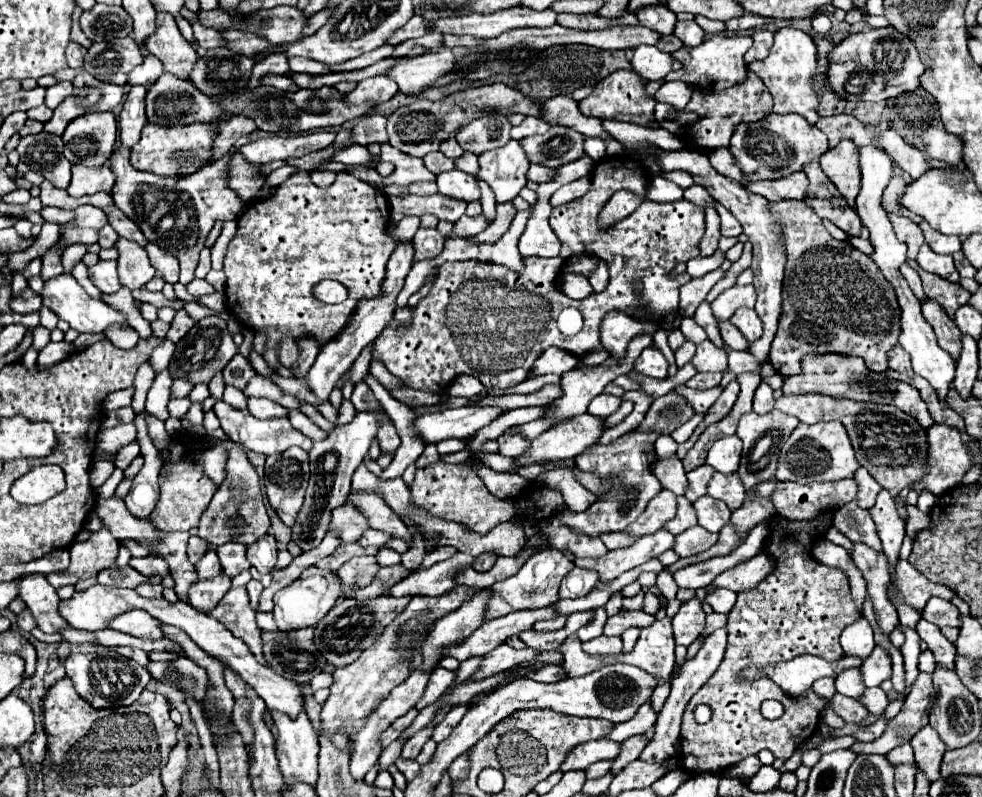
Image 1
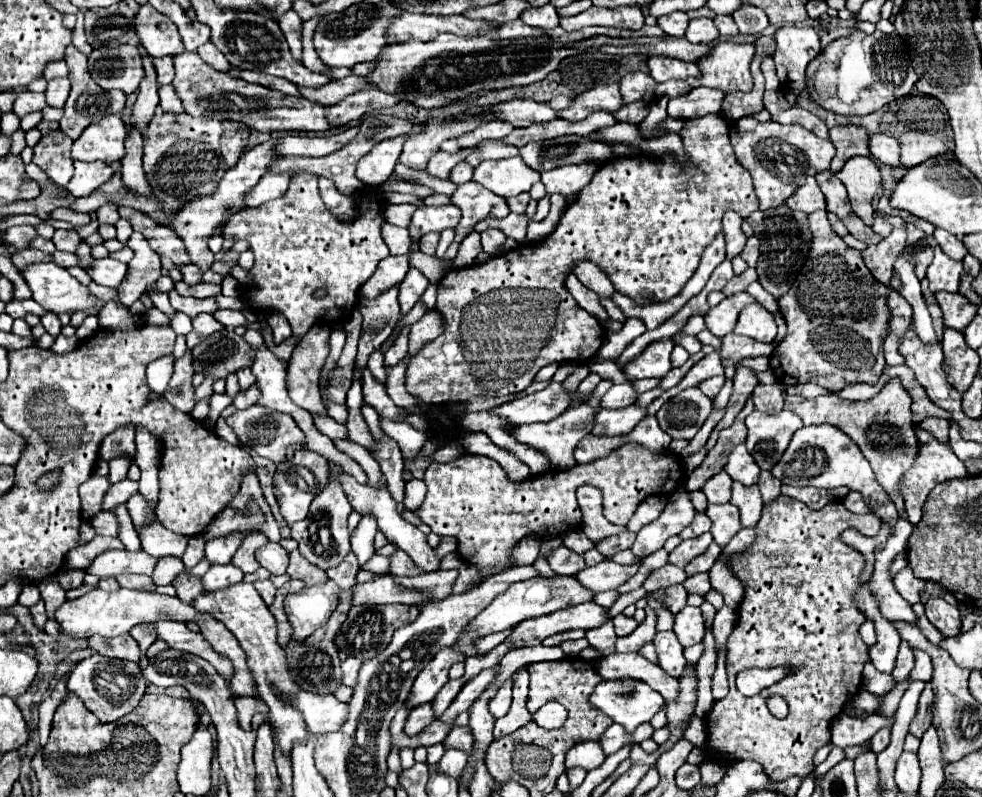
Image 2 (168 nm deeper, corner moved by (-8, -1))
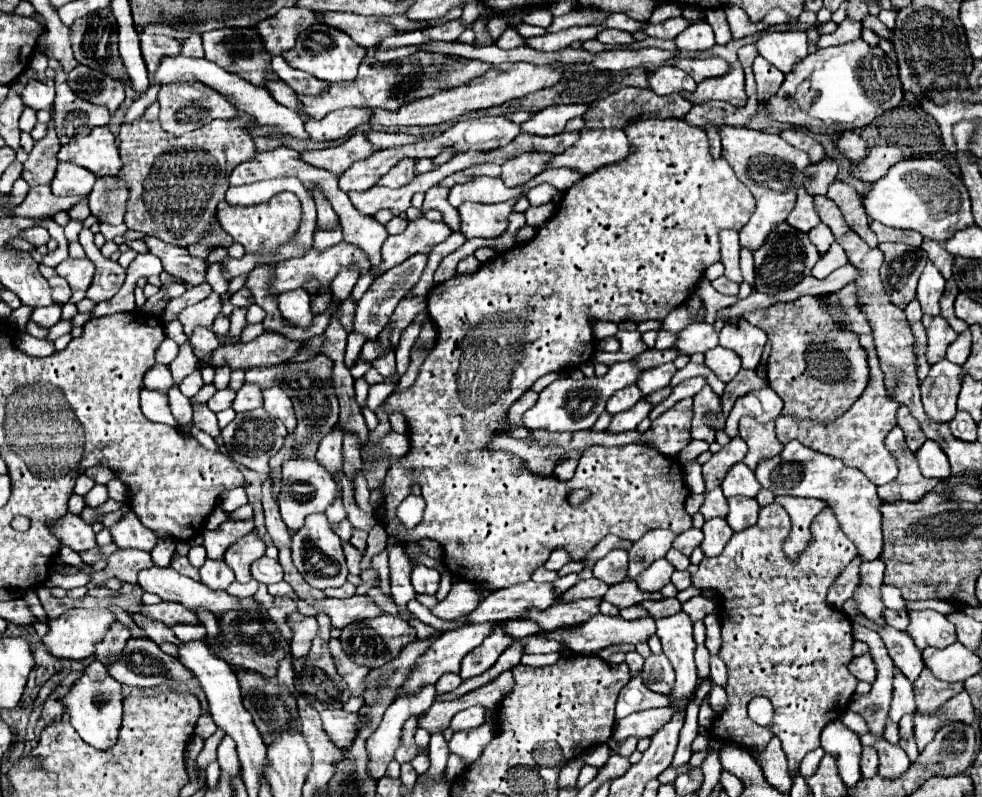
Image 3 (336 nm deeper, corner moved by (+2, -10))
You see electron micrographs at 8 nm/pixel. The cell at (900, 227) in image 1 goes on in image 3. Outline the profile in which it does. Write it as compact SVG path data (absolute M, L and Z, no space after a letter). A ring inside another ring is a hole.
M880 244L884 254L884 264L880 268L880 278L884 282L884 290L888 290L894 306L908 306L916 296L918 278L926 266L926 254L918 256L918 252L906 244Z

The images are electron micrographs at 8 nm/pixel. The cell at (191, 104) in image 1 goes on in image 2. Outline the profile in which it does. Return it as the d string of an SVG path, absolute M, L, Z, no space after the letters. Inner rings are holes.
M172 85L160 87L160 107L164 113L174 113L174 115L182 115L182 101L178 101L178 93L174 93Z

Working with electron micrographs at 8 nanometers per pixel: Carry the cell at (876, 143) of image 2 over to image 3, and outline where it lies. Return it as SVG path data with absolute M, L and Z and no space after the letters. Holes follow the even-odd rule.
M842 132L836 140L836 148L852 162L860 162L868 154L866 142L856 132Z

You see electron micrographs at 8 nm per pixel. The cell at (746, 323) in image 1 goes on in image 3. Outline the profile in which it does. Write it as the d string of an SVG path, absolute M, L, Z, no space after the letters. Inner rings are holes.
M744 318L730 320L720 332L720 346L736 352L742 358L742 368L756 370L760 364L760 356L766 344L766 334L756 328L748 326Z

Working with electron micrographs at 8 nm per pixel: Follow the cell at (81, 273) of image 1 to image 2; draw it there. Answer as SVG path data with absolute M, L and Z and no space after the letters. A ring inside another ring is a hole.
M80 243L78 251L76 251L76 257L78 257L78 265L80 265L84 271L88 271L90 261L92 261L92 255L90 255L90 247L88 247L86 243Z

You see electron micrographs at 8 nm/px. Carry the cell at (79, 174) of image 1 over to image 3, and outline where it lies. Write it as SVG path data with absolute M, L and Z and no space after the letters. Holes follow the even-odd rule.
M60 162L56 176L50 184L50 190L56 196L74 196L74 194L86 196L92 192L94 182L96 182L96 176L90 170L80 168L76 164Z

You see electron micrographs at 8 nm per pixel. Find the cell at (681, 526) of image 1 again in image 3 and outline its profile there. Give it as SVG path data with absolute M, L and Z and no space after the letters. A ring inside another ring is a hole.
M690 528L690 530L686 530L686 532L682 532L682 534L678 534L678 536L676 536L676 540L674 540L674 548L676 548L676 550L680 550L682 554L690 556L690 554L692 554L692 550L700 546L702 538L704 538L704 536L702 536L702 530Z

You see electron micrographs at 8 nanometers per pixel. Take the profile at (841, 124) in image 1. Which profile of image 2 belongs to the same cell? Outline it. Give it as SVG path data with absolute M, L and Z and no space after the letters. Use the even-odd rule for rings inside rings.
M838 125L830 129L830 141L836 147L836 155L832 159L832 171L840 171L842 165L854 155L870 155L868 129L860 125Z

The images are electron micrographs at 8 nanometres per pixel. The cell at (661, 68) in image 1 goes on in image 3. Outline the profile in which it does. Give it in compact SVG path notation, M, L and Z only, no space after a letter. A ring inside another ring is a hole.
M660 66L656 72L650 74L648 78L650 88L658 96L668 96L668 94L680 94L680 92L692 92L696 90L696 82L680 68L676 66Z

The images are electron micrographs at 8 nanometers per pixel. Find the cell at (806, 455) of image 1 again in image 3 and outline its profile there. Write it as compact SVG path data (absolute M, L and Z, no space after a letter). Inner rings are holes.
M792 440L784 446L784 450L772 458L760 462L760 466L754 470L756 478L760 480L762 488L772 490L776 496L788 494L788 496L802 496L802 498L818 498L824 500L826 506L834 512L840 530L858 548L858 556L866 560L876 560L882 552L882 516L880 516L880 504L882 500L876 494L876 486L854 468L844 466L838 458L830 458L826 454L814 452L812 448L806 448L804 444Z

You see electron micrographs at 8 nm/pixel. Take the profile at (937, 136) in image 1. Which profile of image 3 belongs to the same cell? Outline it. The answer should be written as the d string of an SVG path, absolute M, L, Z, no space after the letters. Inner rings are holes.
M874 146L868 152L868 158L864 158L864 162L852 166L852 174L864 182L876 182L888 172L892 164L904 158L908 158L908 154L900 146Z

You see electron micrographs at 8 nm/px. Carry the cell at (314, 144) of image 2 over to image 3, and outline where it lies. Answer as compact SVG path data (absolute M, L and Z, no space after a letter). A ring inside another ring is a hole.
M364 132L352 134L344 144L336 148L326 148L326 150L312 150L312 152L302 152L300 158L316 168L330 170L334 174L346 172L354 162L370 158L376 152L376 148L370 144Z

